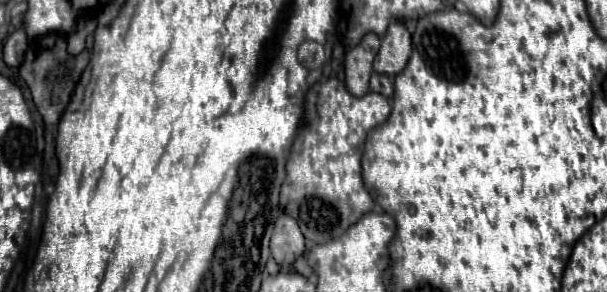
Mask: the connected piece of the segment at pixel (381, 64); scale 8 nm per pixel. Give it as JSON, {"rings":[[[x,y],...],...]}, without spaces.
{"rings":[[[391,22],[381,40],[381,48],[373,62],[373,70],[385,76],[399,74],[411,56],[411,34],[399,22]]]}

